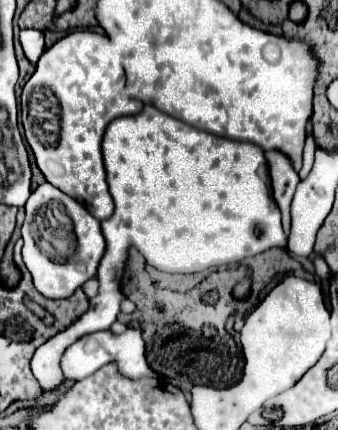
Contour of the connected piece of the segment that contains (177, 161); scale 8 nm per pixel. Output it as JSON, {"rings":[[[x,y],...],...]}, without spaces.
{"rings":[[[146,105],[138,115],[118,117],[108,125],[102,139],[102,153],[116,211],[110,219],[102,221],[106,253],[98,265],[96,275],[100,281],[100,293],[90,299],[90,311],[82,315],[82,321],[50,337],[44,345],[36,349],[32,357],[32,373],[38,379],[42,391],[54,391],[64,383],[60,359],[64,349],[68,349],[72,341],[78,341],[78,337],[84,337],[86,333],[110,329],[116,321],[120,313],[120,279],[124,273],[126,251],[130,245],[134,245],[144,255],[146,263],[156,267],[158,271],[182,275],[200,273],[218,265],[240,263],[242,259],[264,253],[270,247],[286,245],[280,209],[270,189],[268,165],[264,159],[264,151],[258,145],[210,135],[158,111],[152,105]]]}

